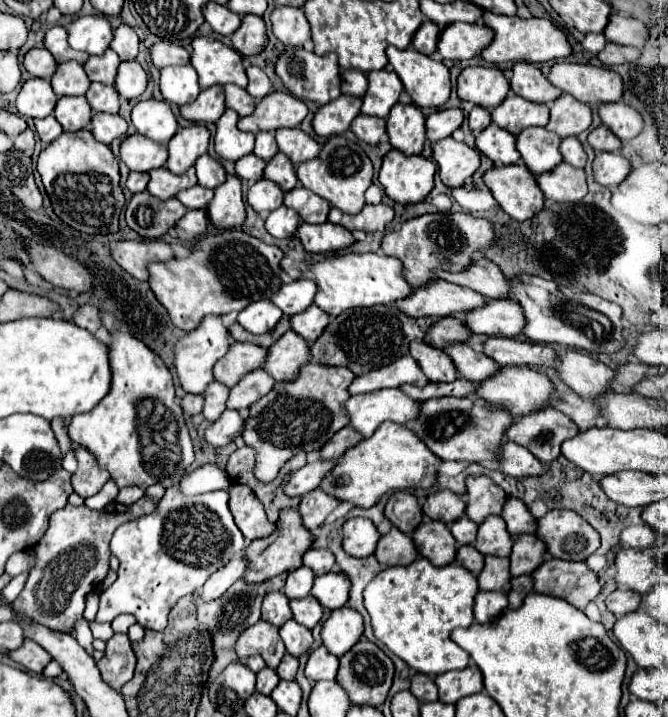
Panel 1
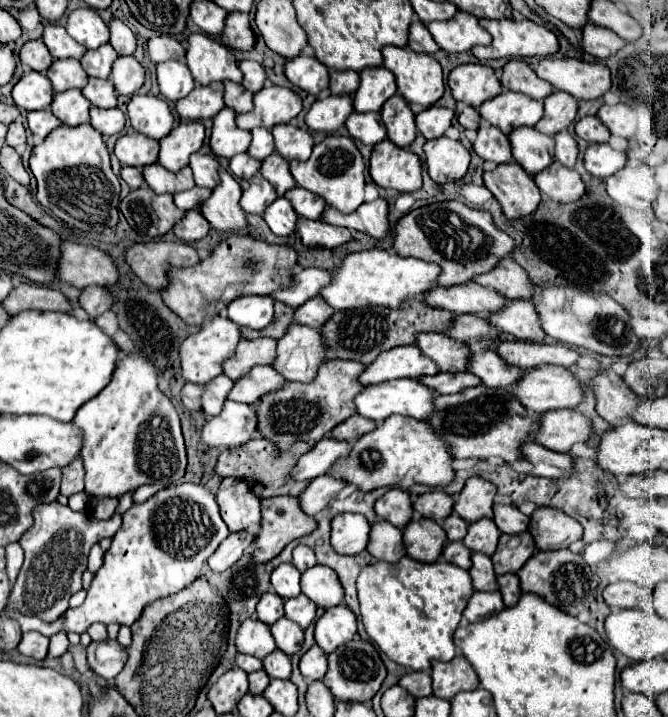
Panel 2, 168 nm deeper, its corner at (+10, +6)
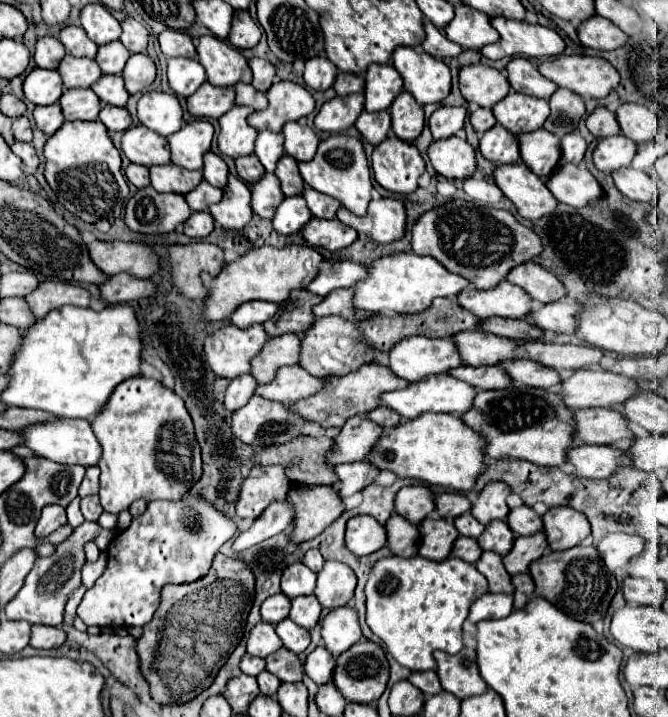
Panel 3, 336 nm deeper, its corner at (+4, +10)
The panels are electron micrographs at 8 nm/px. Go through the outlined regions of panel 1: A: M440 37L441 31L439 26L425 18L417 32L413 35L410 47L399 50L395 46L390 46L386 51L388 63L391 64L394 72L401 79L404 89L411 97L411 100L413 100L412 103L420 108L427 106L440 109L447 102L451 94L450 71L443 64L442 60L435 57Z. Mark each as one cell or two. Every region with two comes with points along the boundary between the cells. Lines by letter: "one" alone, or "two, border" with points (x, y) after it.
A: two, border (411, 45), (423, 54), (434, 56)

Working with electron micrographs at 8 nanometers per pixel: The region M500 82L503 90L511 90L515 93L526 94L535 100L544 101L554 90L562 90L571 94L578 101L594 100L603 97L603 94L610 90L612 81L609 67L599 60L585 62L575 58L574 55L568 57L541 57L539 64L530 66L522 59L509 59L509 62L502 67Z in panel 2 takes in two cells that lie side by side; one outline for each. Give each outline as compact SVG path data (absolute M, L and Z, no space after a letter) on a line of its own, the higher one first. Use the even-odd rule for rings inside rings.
M574 55L541 57L533 69L537 77L552 84L554 90L565 91L578 101L603 97L612 87L609 67L599 60L585 62Z
M509 59L502 69L500 82L503 90L526 94L539 101L544 101L554 91L552 84L537 77L533 66L522 59Z

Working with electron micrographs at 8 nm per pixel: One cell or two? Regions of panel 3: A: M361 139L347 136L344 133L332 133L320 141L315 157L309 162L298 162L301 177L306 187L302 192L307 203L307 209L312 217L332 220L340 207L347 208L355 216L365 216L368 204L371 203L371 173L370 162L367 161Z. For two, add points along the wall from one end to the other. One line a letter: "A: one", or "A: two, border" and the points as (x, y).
A: two, border (307, 186), (334, 197), (342, 206)

